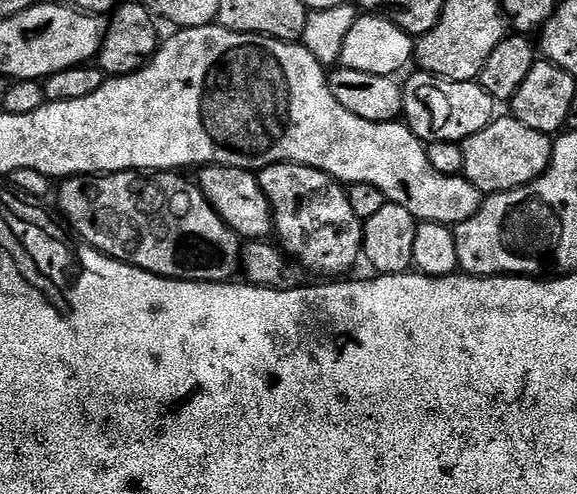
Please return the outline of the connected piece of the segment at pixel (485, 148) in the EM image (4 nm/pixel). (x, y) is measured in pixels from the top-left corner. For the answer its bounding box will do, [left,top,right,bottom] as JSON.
[461,116,554,196]

